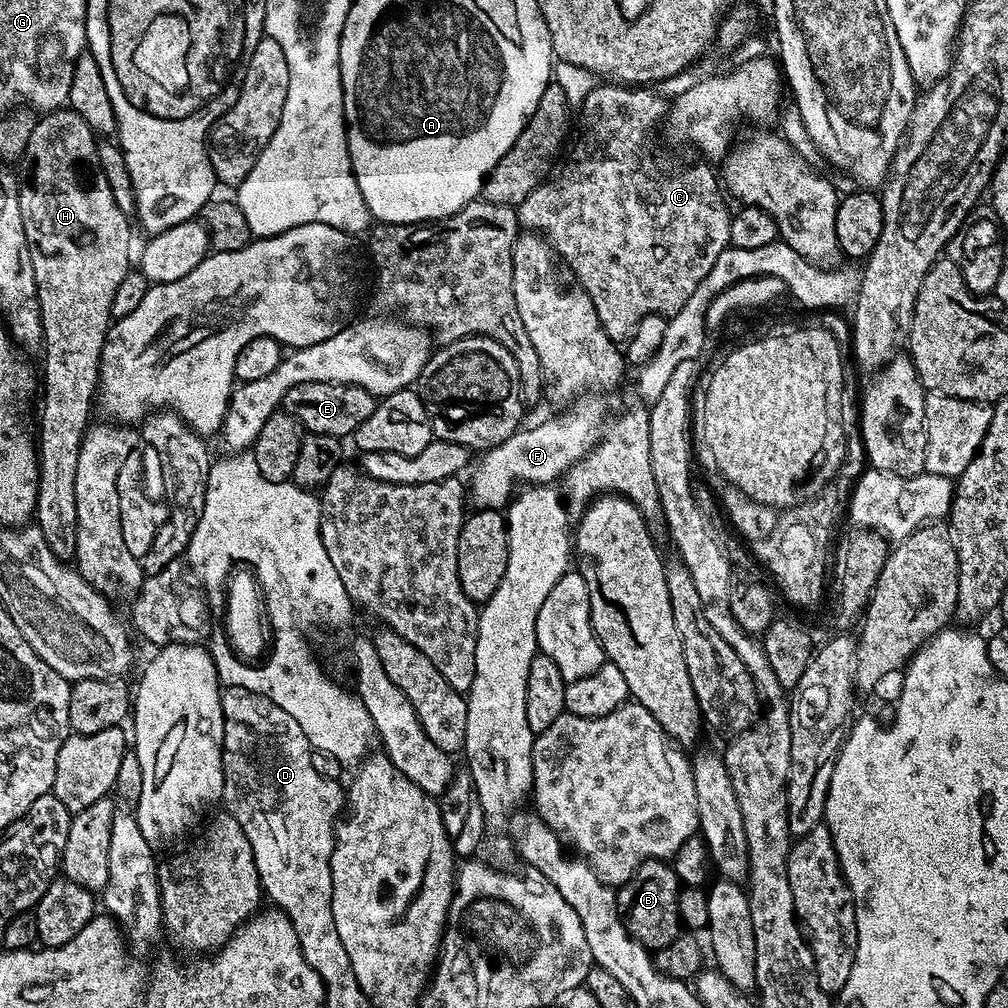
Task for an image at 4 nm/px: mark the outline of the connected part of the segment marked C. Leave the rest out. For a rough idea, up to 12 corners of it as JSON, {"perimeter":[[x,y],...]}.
{"perimeter":[[600,82],[516,208],[624,342],[686,306],[733,213],[667,168],[666,100]]}

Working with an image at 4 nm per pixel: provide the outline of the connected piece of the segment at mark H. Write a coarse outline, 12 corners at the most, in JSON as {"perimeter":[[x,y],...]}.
{"perimeter":[[76,111],[32,125],[19,210],[38,286],[35,527],[68,562],[74,477],[132,228],[76,168]]}

